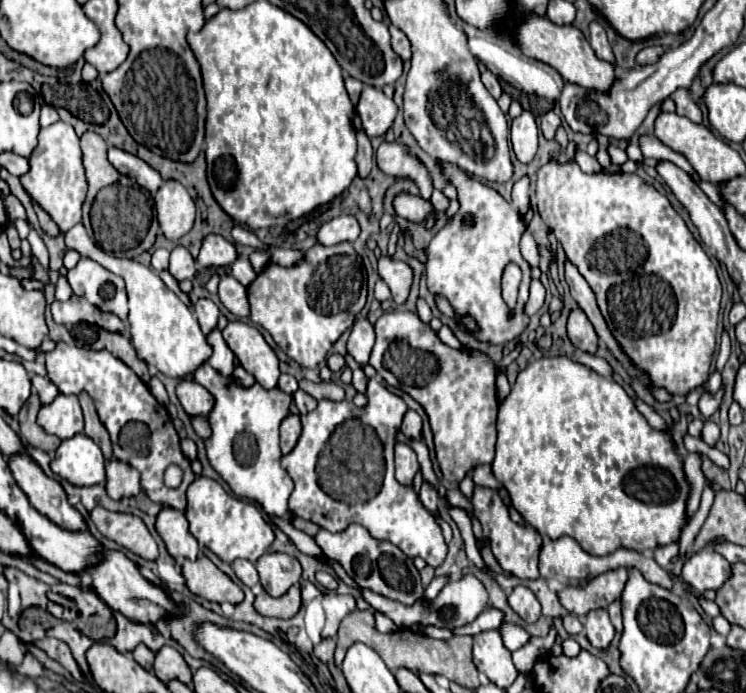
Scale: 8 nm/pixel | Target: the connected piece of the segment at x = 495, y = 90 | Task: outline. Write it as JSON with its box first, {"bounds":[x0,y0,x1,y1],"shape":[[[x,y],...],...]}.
{"bounds":[481,71,503,99],"shape":[[[485,71],[481,77],[483,77],[483,83],[485,83],[487,91],[489,91],[495,99],[499,99],[501,93],[503,93],[503,91],[501,91],[501,85],[499,85],[499,79],[497,79],[491,71]]]}

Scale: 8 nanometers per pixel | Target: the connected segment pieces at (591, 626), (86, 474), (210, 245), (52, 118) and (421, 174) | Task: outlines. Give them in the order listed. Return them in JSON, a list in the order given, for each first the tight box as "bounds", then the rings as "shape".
[{"bounds":[583,609,615,649],"shape":[[[593,609],[583,617],[583,627],[585,627],[585,635],[589,639],[589,643],[595,649],[607,649],[613,635],[615,635],[615,627],[607,615],[605,609]]]},{"bounds":[51,433,105,487],"shape":[[[83,433],[61,441],[55,459],[51,461],[53,473],[67,479],[71,485],[89,487],[105,483],[105,459],[99,445]]]},{"bounds":[195,235,237,267],"shape":[[[205,235],[195,261],[201,267],[225,267],[235,259],[237,259],[237,251],[233,243],[229,243],[221,235]]]},{"bounds":[40,105,60,127],"shape":[[[44,105],[40,114],[40,126],[47,127],[60,120],[57,110],[50,105]]]},{"bounds":[377,141,433,199],"shape":[[[383,141],[377,151],[377,165],[385,175],[413,181],[423,199],[431,197],[433,181],[429,177],[429,171],[423,165],[423,161],[409,151],[407,145],[395,141],[393,143]]]}]

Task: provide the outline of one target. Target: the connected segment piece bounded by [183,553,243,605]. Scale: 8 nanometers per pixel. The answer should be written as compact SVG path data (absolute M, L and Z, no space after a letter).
M203 553L195 561L187 559L183 563L183 577L187 589L195 595L201 595L207 601L229 601L233 605L243 601L243 591L223 571L219 571Z

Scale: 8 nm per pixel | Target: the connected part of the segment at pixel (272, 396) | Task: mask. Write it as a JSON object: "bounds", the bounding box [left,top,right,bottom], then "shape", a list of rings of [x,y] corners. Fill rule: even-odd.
{"bounds":[193,363,293,517],"shape":[[[203,363],[193,373],[193,379],[215,397],[215,405],[209,413],[211,437],[205,439],[205,453],[211,467],[237,497],[255,501],[269,517],[285,517],[293,481],[281,467],[279,425],[289,415],[291,395],[277,387],[267,391],[259,383],[249,389],[239,387],[233,377],[223,377],[209,363]]]}

